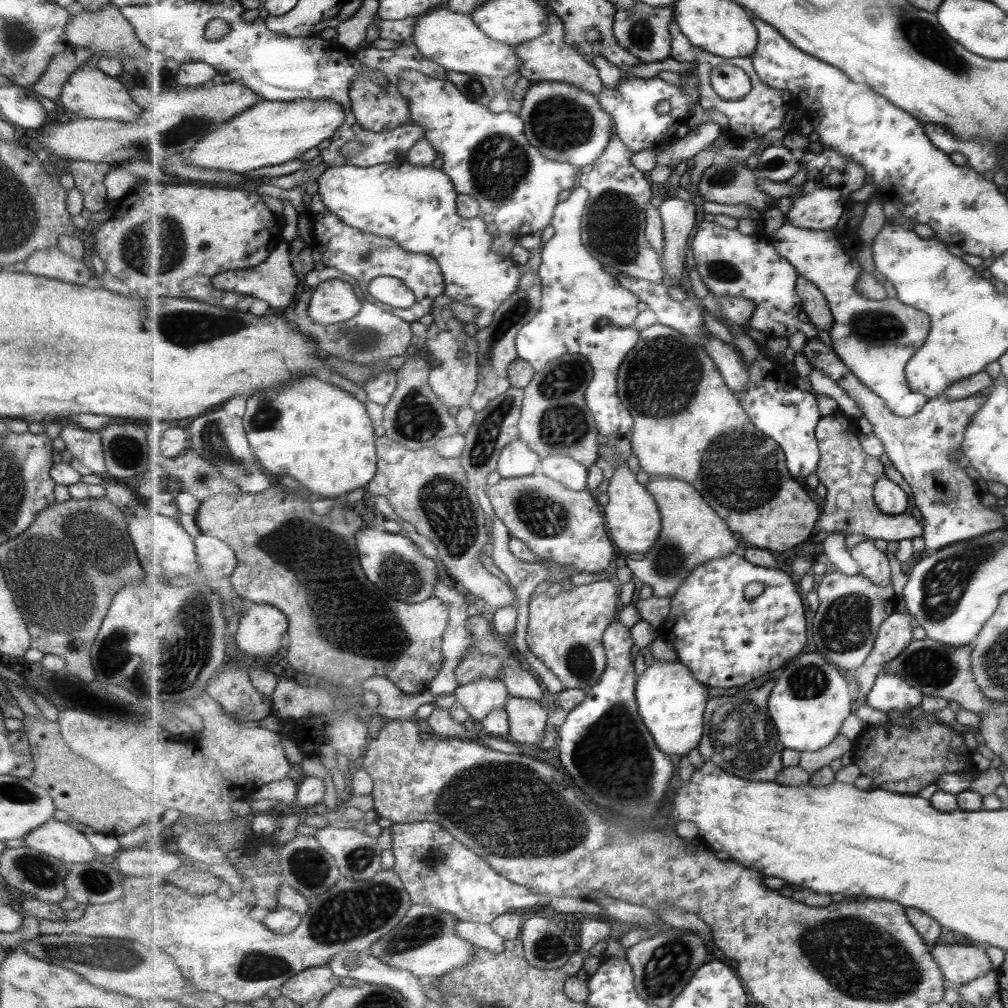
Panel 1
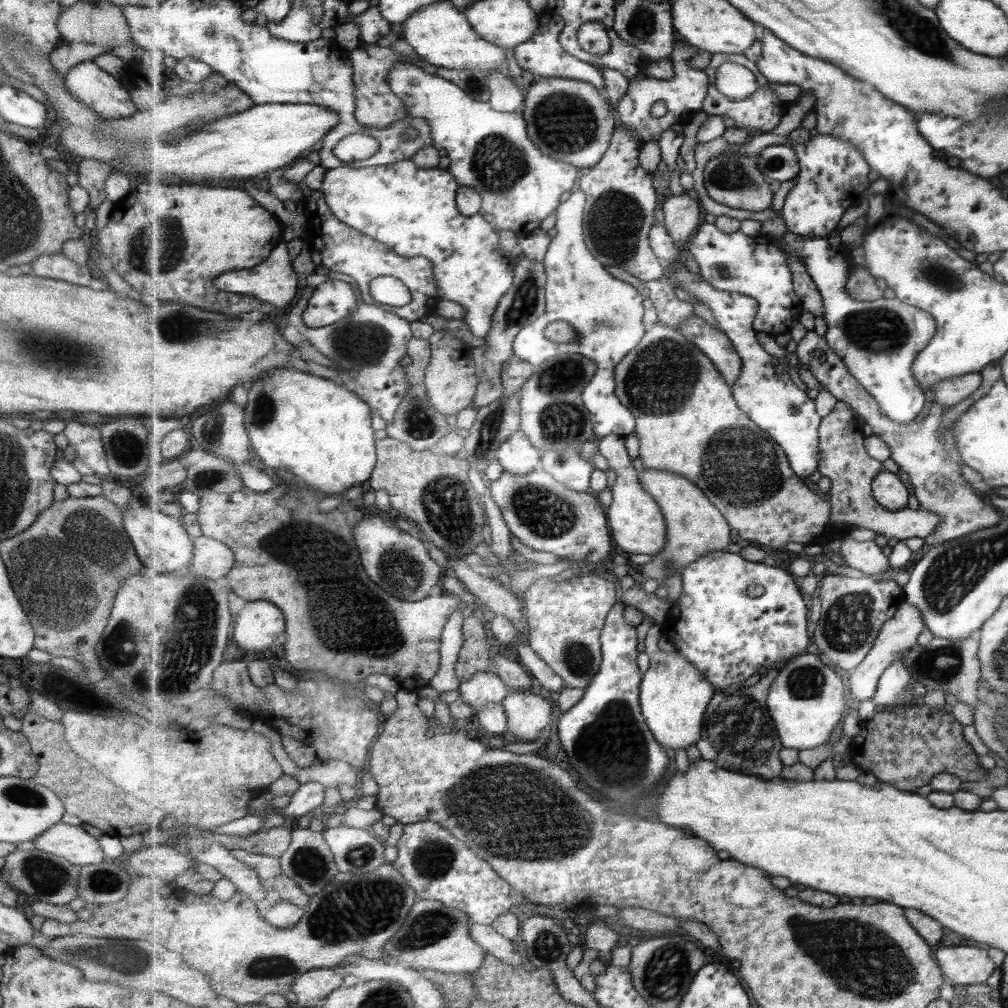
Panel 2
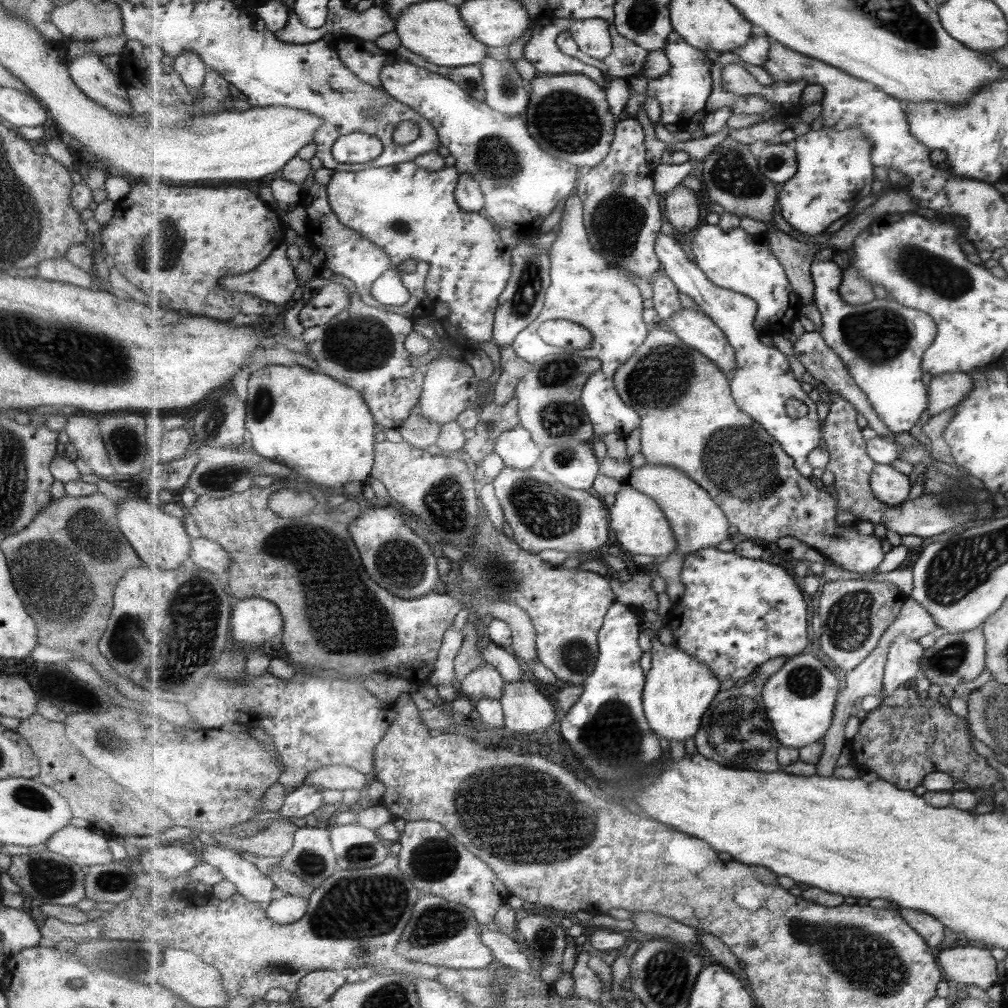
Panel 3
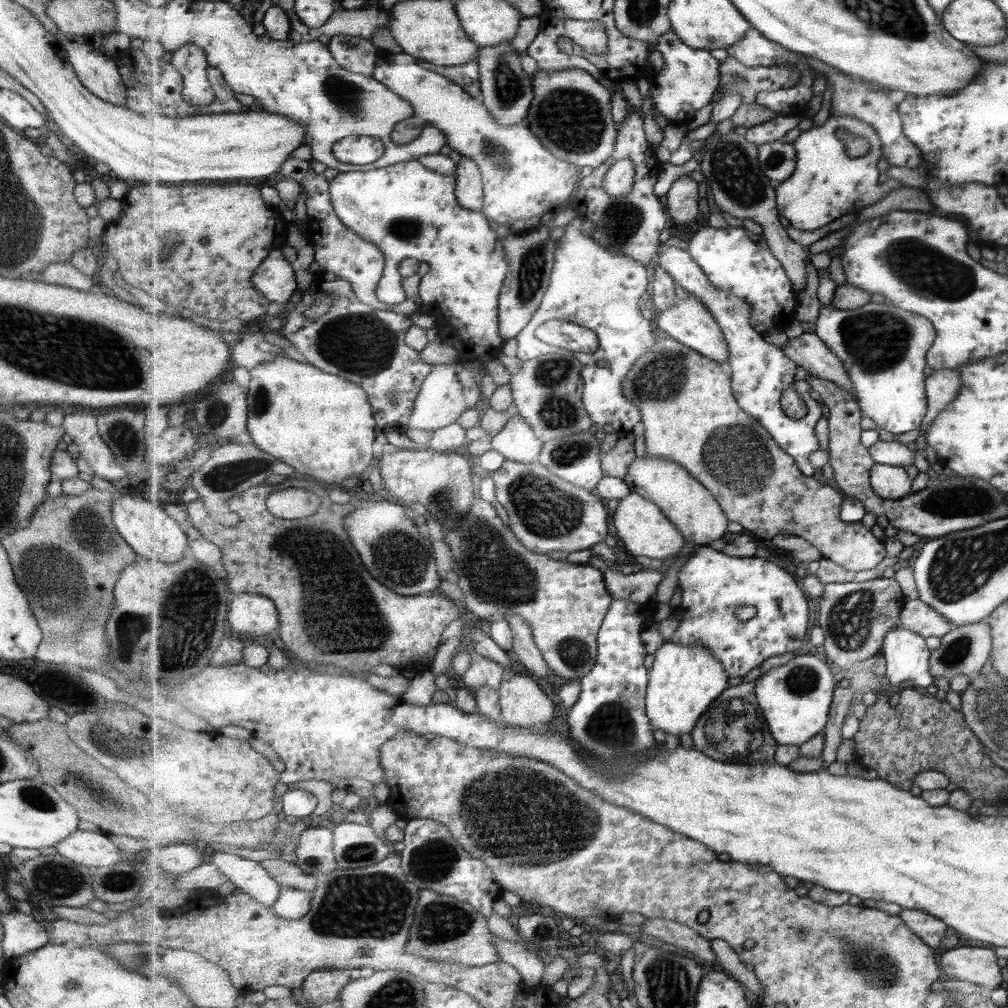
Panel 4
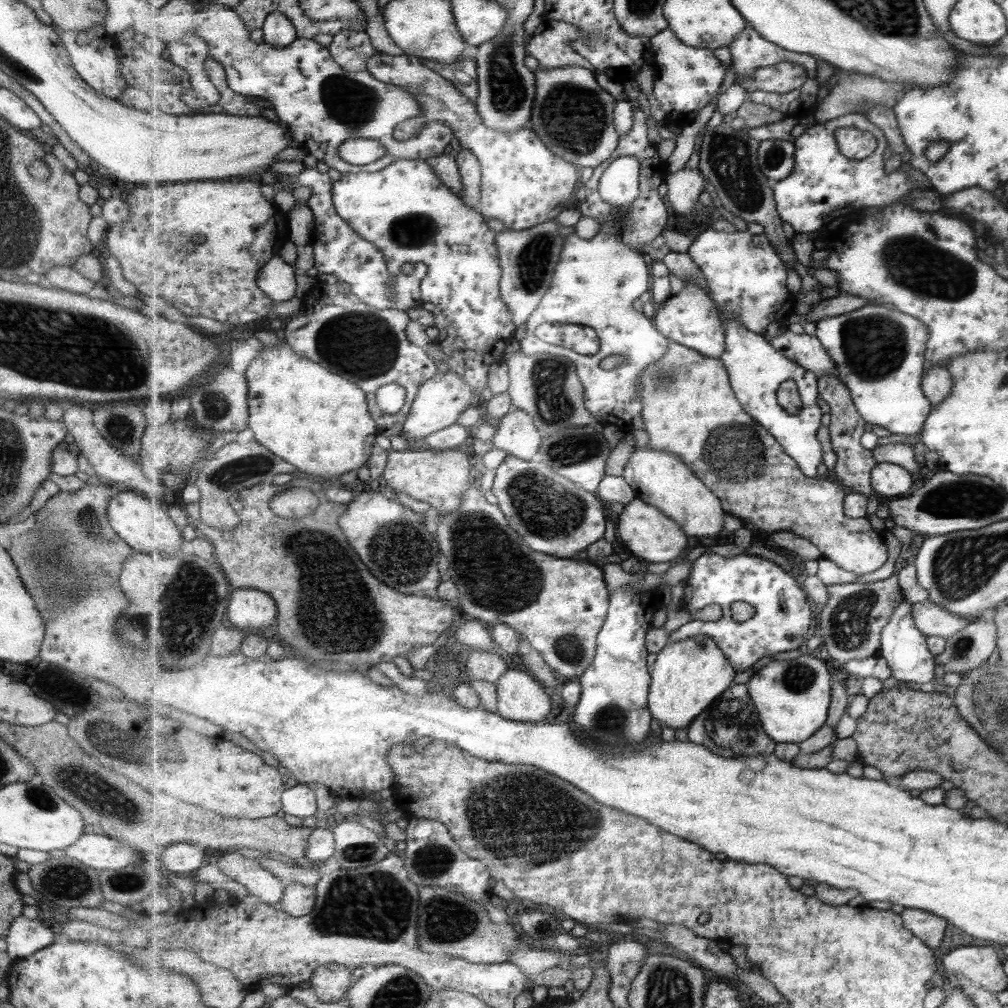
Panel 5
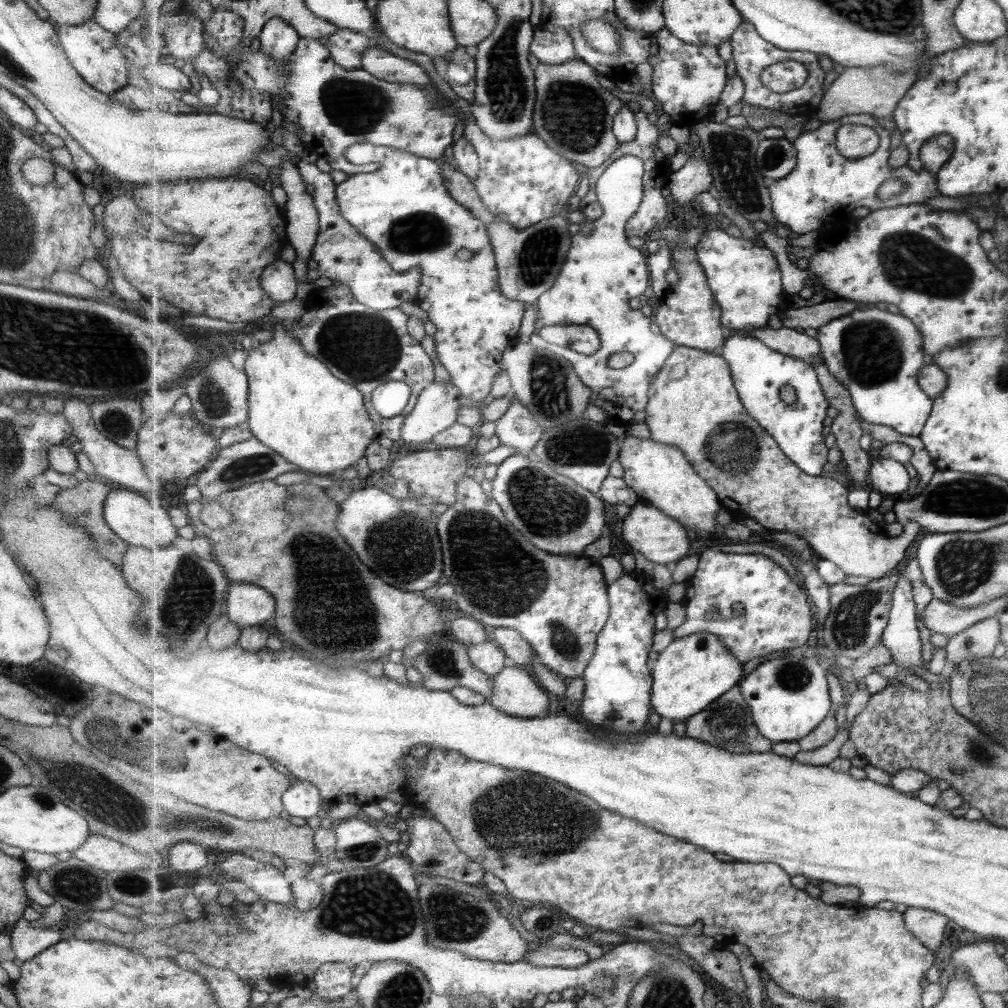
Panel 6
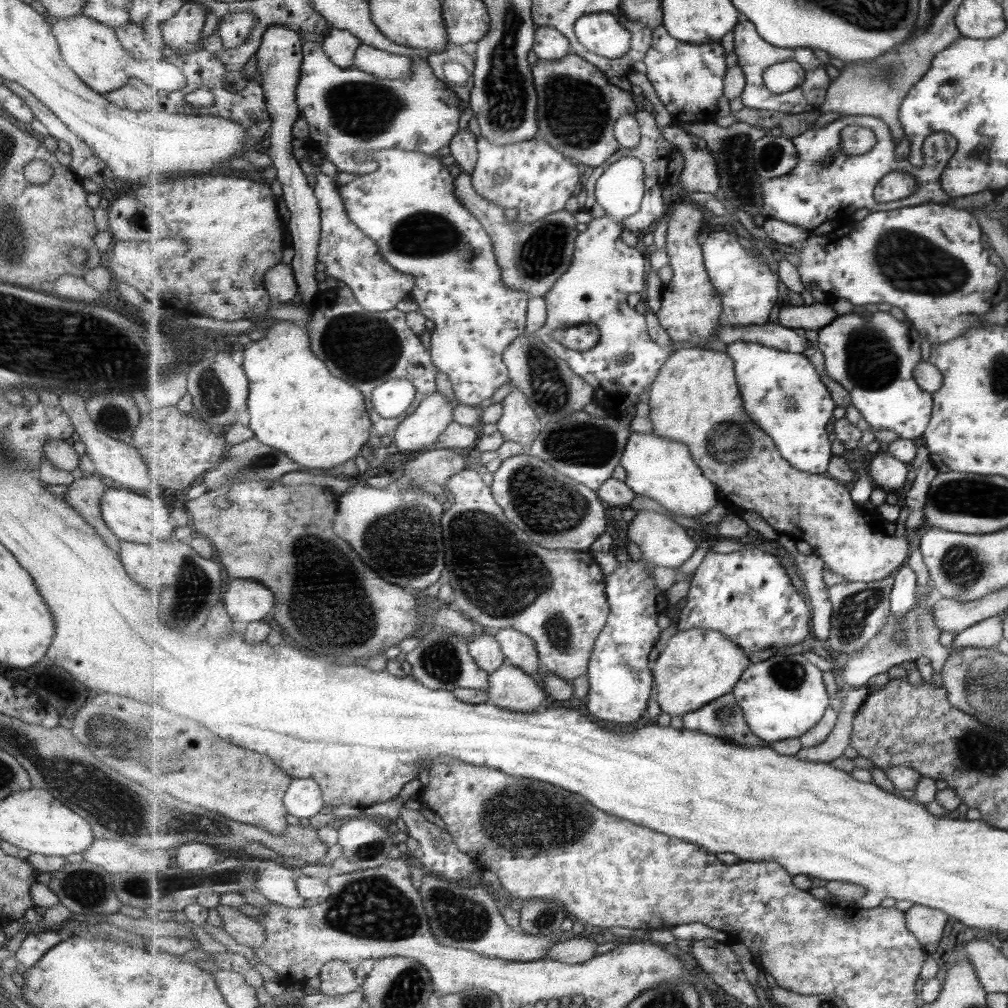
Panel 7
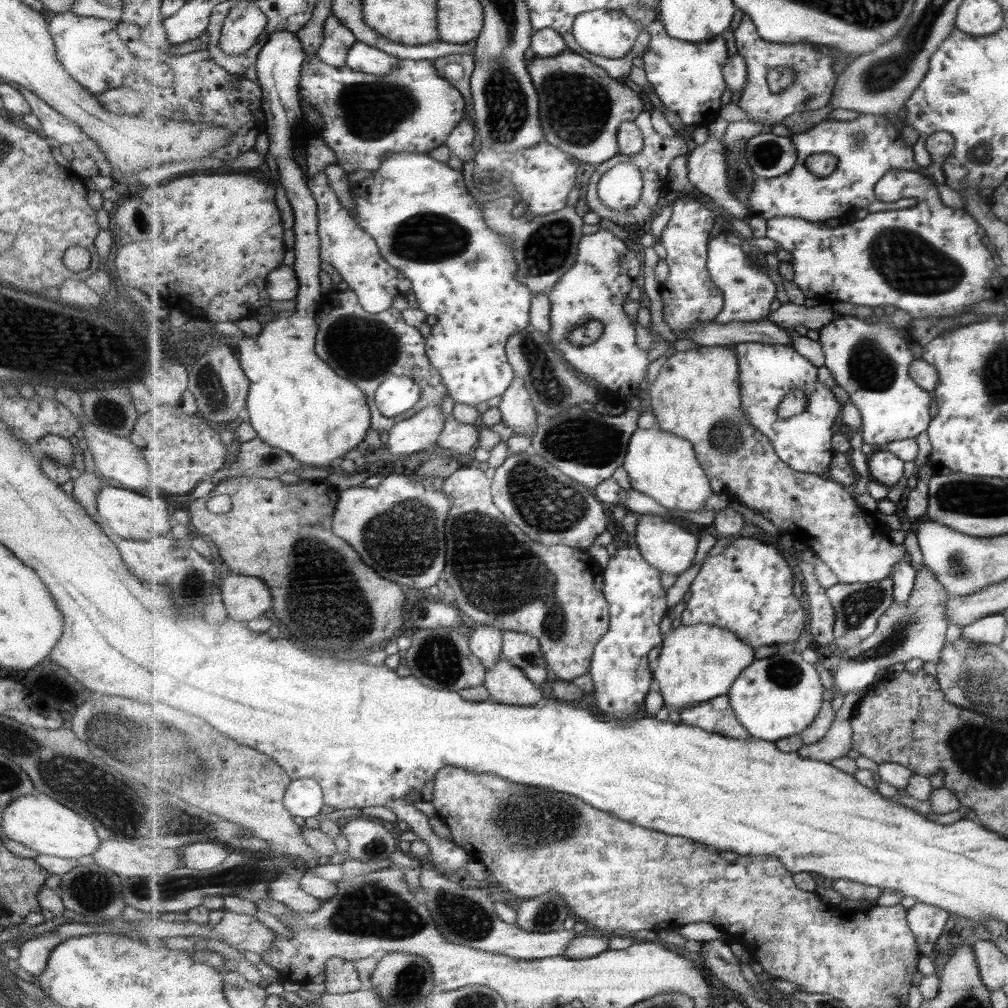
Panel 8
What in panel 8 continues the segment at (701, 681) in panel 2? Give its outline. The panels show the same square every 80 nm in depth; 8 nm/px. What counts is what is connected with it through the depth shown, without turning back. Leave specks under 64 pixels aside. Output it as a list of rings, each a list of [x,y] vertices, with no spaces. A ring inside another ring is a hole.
[[[681,624],[670,631],[661,644],[659,664],[654,670],[654,676],[663,704],[669,711],[678,710],[681,713],[687,708],[729,694],[736,680],[756,660],[755,648],[726,628],[711,624]]]

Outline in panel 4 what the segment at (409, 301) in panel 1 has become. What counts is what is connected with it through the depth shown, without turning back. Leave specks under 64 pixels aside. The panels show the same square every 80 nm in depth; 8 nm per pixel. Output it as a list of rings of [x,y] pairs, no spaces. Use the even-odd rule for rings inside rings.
[[[420,160],[394,164],[368,171],[352,170],[338,173],[330,181],[333,206],[340,219],[366,241],[372,241],[386,254],[384,275],[377,286],[379,301],[389,307],[405,303],[407,294],[399,264],[405,258],[415,258],[422,265],[430,264],[430,272],[420,285],[422,303],[436,317],[436,325],[443,342],[457,350],[459,366],[471,367],[479,380],[488,364],[500,359],[505,340],[501,336],[499,317],[500,295],[510,269],[504,239],[497,236],[495,226],[482,212],[467,209],[456,197],[458,175],[444,175],[427,168]]]

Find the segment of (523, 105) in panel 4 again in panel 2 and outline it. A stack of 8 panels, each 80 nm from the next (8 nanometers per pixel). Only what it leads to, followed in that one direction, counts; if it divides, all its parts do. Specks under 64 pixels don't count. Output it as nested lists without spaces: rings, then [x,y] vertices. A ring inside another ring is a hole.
[[[501,68],[491,70],[490,75],[491,99],[490,104],[497,112],[515,112],[519,106],[525,104],[523,92],[507,73]]]

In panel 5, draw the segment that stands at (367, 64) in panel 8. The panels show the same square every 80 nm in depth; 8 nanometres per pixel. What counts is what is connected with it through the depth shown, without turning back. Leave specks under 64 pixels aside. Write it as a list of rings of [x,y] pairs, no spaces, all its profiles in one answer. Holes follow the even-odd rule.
[[[381,51],[368,62],[368,70],[385,84],[396,84],[421,102],[423,120],[442,120],[452,128],[462,148],[471,148],[482,166],[482,197],[475,208],[487,218],[501,220],[506,229],[527,230],[555,220],[579,188],[580,171],[576,164],[557,156],[531,125],[515,132],[489,128],[475,101],[469,100],[448,78],[435,72],[418,56],[391,56]]]

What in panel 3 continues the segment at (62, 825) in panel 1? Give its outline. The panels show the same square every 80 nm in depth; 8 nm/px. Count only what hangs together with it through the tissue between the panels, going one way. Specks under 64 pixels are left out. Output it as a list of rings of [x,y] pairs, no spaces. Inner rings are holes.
[[[69,824],[65,828],[59,828],[59,832],[55,832],[44,844],[47,850],[86,868],[113,860],[106,839],[106,836],[97,836],[89,829]]]

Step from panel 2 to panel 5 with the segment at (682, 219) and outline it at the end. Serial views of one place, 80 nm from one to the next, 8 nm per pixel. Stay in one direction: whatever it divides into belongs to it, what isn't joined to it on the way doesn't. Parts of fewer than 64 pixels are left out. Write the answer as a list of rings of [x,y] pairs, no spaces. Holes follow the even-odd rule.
[[[699,166],[683,168],[668,175],[668,200],[673,212],[682,219],[695,210],[701,192],[705,192],[705,179]]]

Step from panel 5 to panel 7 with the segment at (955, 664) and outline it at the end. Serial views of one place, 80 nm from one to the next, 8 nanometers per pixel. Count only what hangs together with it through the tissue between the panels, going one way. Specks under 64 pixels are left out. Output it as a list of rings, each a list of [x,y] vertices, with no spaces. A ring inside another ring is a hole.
[[[998,615],[973,623],[954,635],[951,648],[953,651],[965,647],[995,649],[1003,638],[1002,622],[1002,616]]]

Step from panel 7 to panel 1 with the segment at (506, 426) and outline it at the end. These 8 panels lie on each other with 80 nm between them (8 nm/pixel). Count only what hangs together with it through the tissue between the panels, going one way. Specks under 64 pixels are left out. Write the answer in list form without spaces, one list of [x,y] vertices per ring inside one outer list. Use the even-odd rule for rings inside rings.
[[[519,438],[502,452],[498,472],[502,478],[525,477],[537,470],[539,462],[541,457]]]

